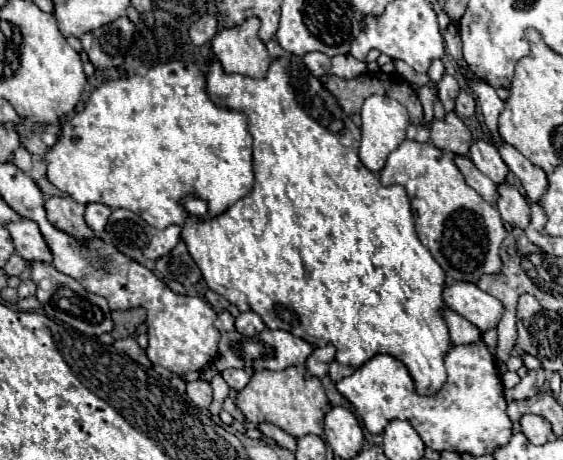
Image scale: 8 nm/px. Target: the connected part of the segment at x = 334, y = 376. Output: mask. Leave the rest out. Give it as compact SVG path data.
M331 362L331 368L329 368L329 378L331 378L333 382L339 382L341 378L351 376L351 374L353 374L353 368L343 366L343 364L339 364L339 362Z

